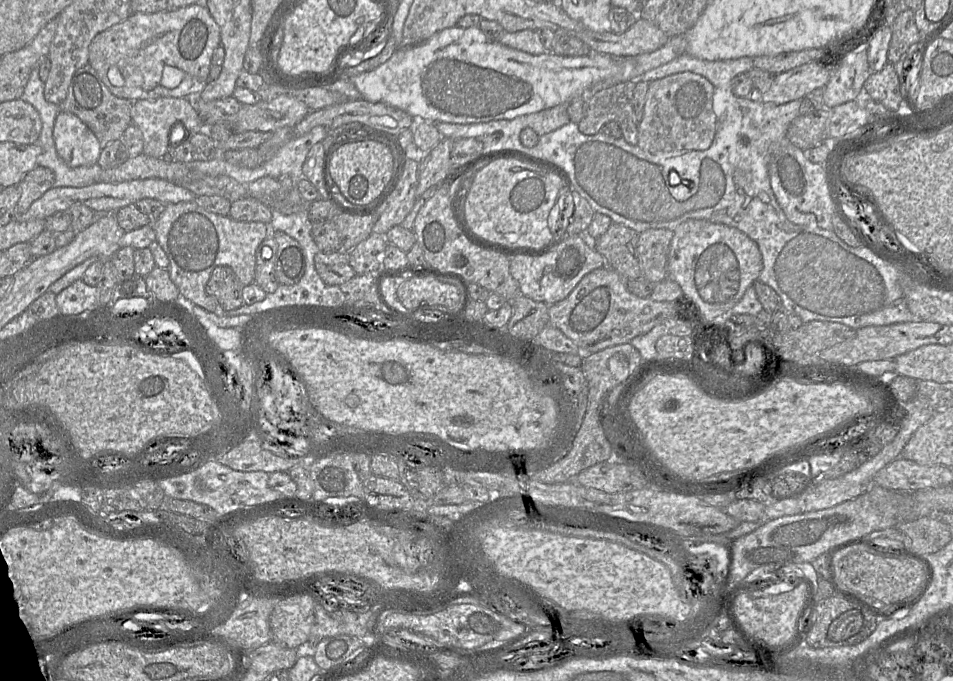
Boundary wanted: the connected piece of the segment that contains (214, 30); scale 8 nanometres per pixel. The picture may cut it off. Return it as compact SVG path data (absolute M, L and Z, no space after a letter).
M204 3L156 13L132 13L126 20L97 34L89 46L88 63L110 92L129 101L159 98L195 99L209 80L212 56L220 46L220 28Z

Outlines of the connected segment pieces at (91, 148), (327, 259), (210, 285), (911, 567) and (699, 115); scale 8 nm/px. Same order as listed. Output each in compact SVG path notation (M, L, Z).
M60 111L53 127L59 157L70 167L96 164L101 146L94 133L74 114Z
M319 251L314 262L317 273L329 285L341 285L356 275L350 265L348 252Z
M227 266L216 267L206 284L205 291L214 296L225 311L251 305L265 299L267 293L256 283L243 286L233 270Z
M864 544L847 547L833 557L837 585L845 591L871 597L894 607L916 596L924 587L927 573L924 566L909 557L888 554Z
M681 72L649 83L644 112L638 124L638 146L655 155L681 155L688 151L707 150L715 137L716 115L713 111L713 85L704 76Z

